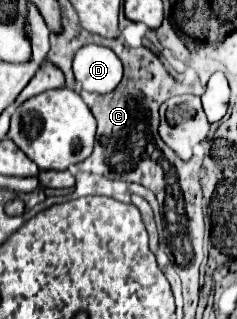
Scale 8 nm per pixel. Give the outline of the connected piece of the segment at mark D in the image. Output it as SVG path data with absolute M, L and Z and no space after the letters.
M88 44L74 56L74 76L82 90L108 94L122 80L122 64L110 48Z

